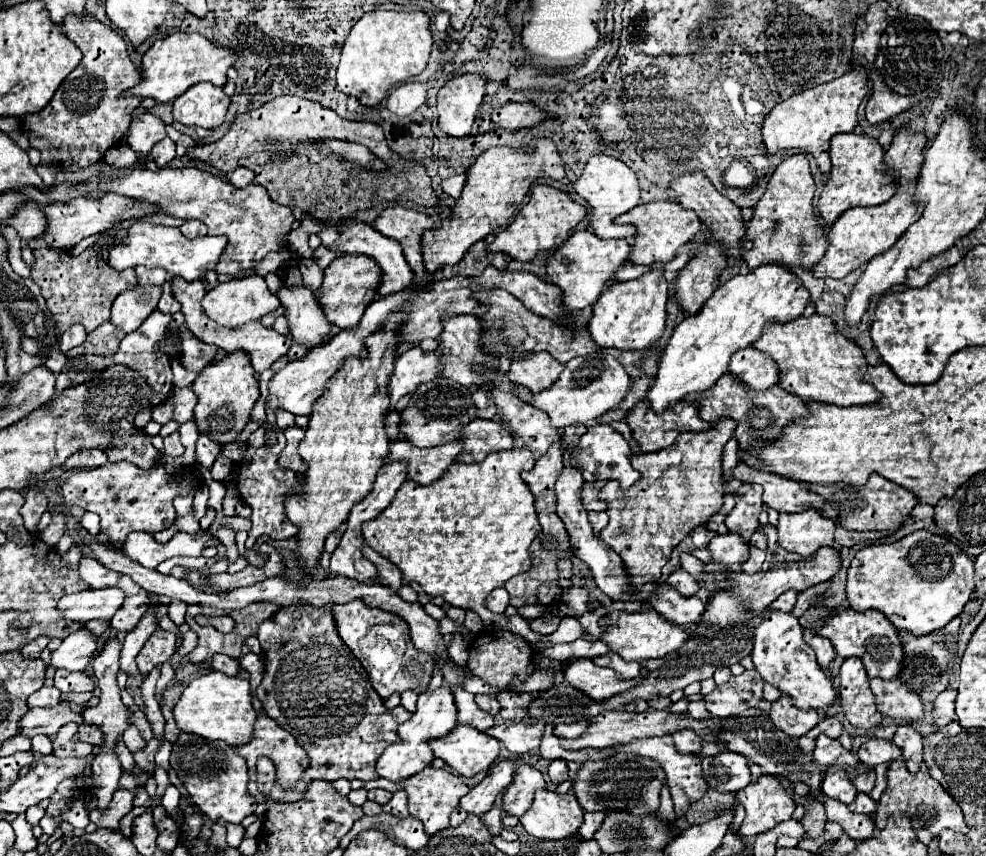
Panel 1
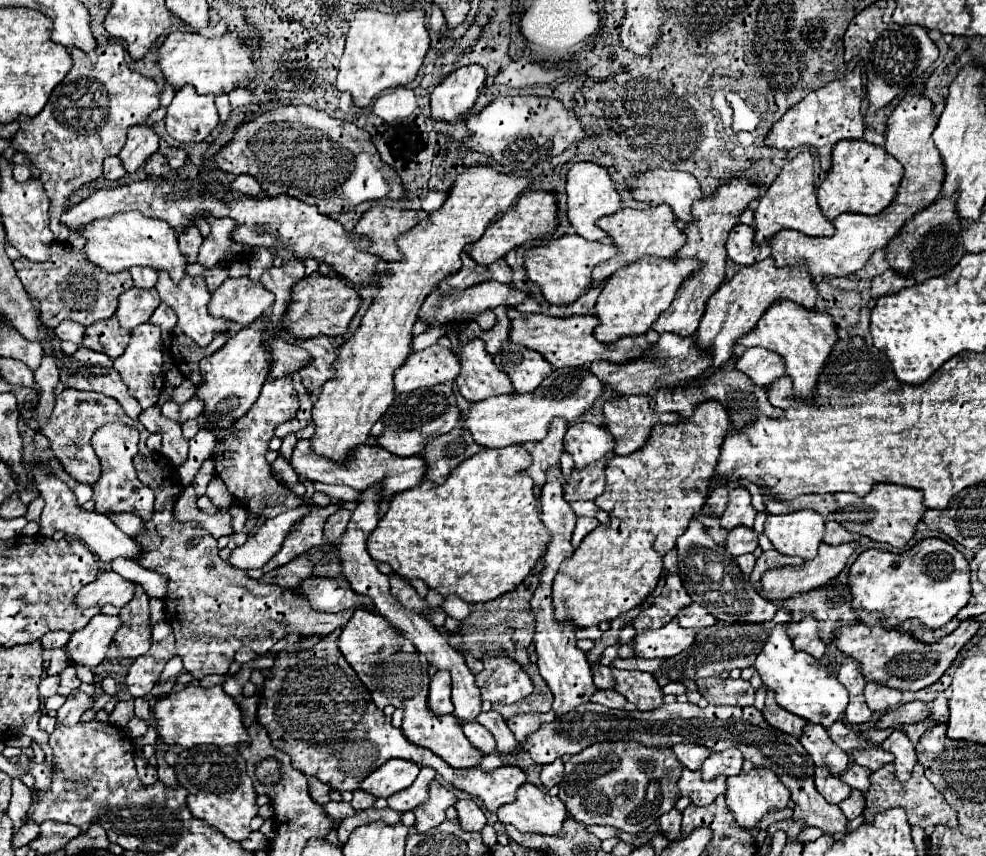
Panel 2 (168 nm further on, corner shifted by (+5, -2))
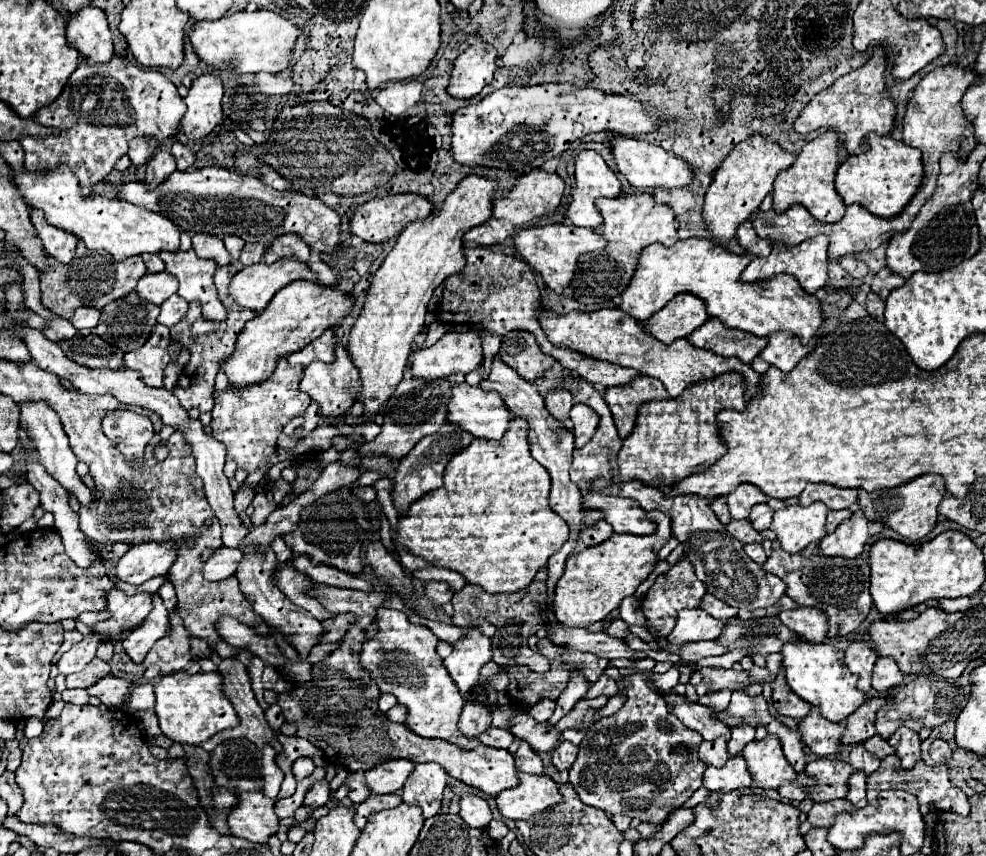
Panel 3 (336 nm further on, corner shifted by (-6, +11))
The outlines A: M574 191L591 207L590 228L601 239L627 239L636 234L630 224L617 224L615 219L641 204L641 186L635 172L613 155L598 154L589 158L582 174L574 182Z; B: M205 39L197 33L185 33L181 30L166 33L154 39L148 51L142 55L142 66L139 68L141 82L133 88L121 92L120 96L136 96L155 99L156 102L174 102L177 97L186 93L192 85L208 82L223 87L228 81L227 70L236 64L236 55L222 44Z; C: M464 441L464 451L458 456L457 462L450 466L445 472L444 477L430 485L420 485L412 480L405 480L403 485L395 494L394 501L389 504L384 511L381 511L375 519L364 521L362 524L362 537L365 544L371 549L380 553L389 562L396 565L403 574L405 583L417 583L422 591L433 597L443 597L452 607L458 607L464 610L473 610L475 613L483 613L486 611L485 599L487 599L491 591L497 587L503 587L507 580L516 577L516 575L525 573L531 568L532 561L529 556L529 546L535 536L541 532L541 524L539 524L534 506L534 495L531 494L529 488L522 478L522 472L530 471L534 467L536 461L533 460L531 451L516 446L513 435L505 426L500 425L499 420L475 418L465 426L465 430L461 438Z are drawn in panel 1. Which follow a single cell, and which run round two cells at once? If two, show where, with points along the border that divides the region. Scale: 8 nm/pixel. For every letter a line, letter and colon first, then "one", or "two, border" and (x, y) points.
A: one
B: one
C: two, border (515, 447), (491, 452), (479, 462), (457, 462)

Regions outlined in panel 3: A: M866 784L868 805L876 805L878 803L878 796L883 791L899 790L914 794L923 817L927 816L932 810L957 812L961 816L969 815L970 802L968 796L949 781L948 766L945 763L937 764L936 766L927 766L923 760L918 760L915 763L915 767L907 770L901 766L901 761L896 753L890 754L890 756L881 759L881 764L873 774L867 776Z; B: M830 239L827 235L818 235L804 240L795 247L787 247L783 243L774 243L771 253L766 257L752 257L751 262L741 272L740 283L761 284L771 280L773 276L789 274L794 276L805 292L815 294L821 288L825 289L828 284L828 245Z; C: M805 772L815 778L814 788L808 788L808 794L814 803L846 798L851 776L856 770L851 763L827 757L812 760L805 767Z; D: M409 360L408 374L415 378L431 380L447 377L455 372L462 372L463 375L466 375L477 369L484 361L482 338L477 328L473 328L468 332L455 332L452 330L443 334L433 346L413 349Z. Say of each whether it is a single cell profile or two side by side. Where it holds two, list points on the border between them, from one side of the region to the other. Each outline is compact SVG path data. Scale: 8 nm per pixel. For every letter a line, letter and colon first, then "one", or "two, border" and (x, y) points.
A: one
B: one
C: one
D: one

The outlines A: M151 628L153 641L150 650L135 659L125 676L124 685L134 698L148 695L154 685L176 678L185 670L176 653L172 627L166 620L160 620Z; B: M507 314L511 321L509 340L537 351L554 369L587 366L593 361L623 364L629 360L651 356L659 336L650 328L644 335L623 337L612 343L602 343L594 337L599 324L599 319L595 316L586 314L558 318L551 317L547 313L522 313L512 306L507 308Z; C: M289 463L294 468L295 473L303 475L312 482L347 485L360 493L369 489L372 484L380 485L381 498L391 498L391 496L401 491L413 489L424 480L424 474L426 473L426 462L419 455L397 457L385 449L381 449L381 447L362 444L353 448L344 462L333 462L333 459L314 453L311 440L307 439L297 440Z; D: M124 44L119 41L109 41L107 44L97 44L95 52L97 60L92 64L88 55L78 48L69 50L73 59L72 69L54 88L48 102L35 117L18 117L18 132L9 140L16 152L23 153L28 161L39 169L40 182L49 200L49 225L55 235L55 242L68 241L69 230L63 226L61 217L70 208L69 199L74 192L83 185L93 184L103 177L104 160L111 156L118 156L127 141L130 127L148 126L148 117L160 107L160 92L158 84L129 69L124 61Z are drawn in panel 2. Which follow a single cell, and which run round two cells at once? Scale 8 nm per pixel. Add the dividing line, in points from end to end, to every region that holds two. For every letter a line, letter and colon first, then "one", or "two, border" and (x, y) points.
A: two, border (176, 655), (163, 667), (157, 683)
B: one
C: one
D: one

